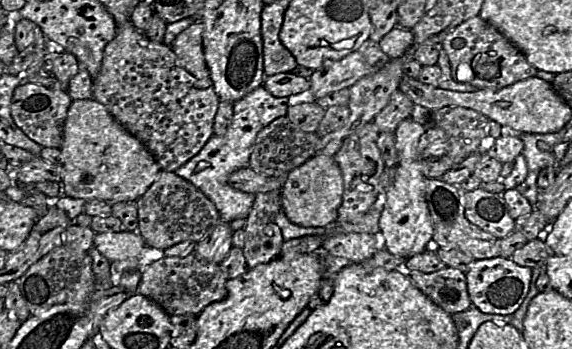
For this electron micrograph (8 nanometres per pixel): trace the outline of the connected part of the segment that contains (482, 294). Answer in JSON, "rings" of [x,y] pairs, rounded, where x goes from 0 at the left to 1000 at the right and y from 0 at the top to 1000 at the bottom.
{"rings":[[[869,734],[827,745],[813,788],[825,874],[846,897],[895,903],[923,840],[930,771],[907,762],[893,739]]]}

